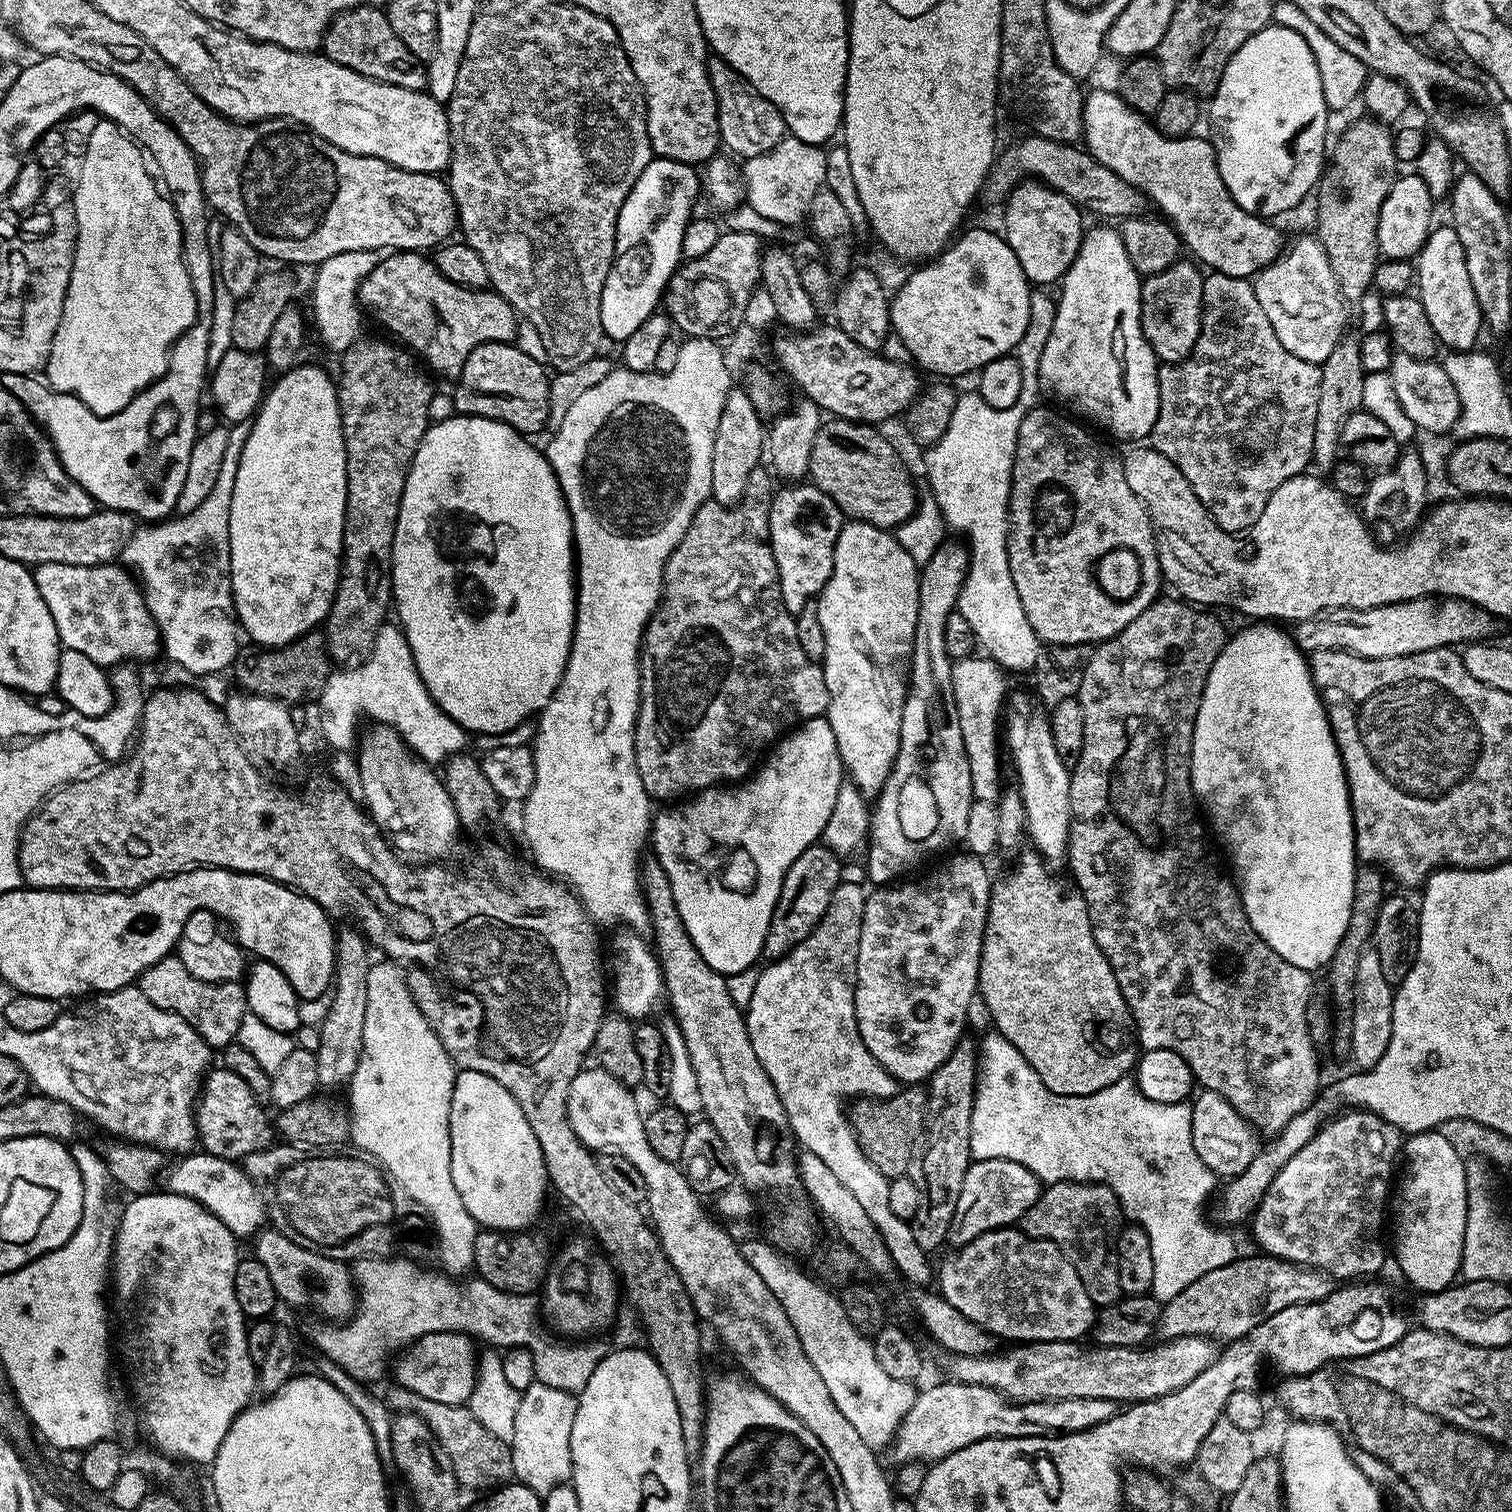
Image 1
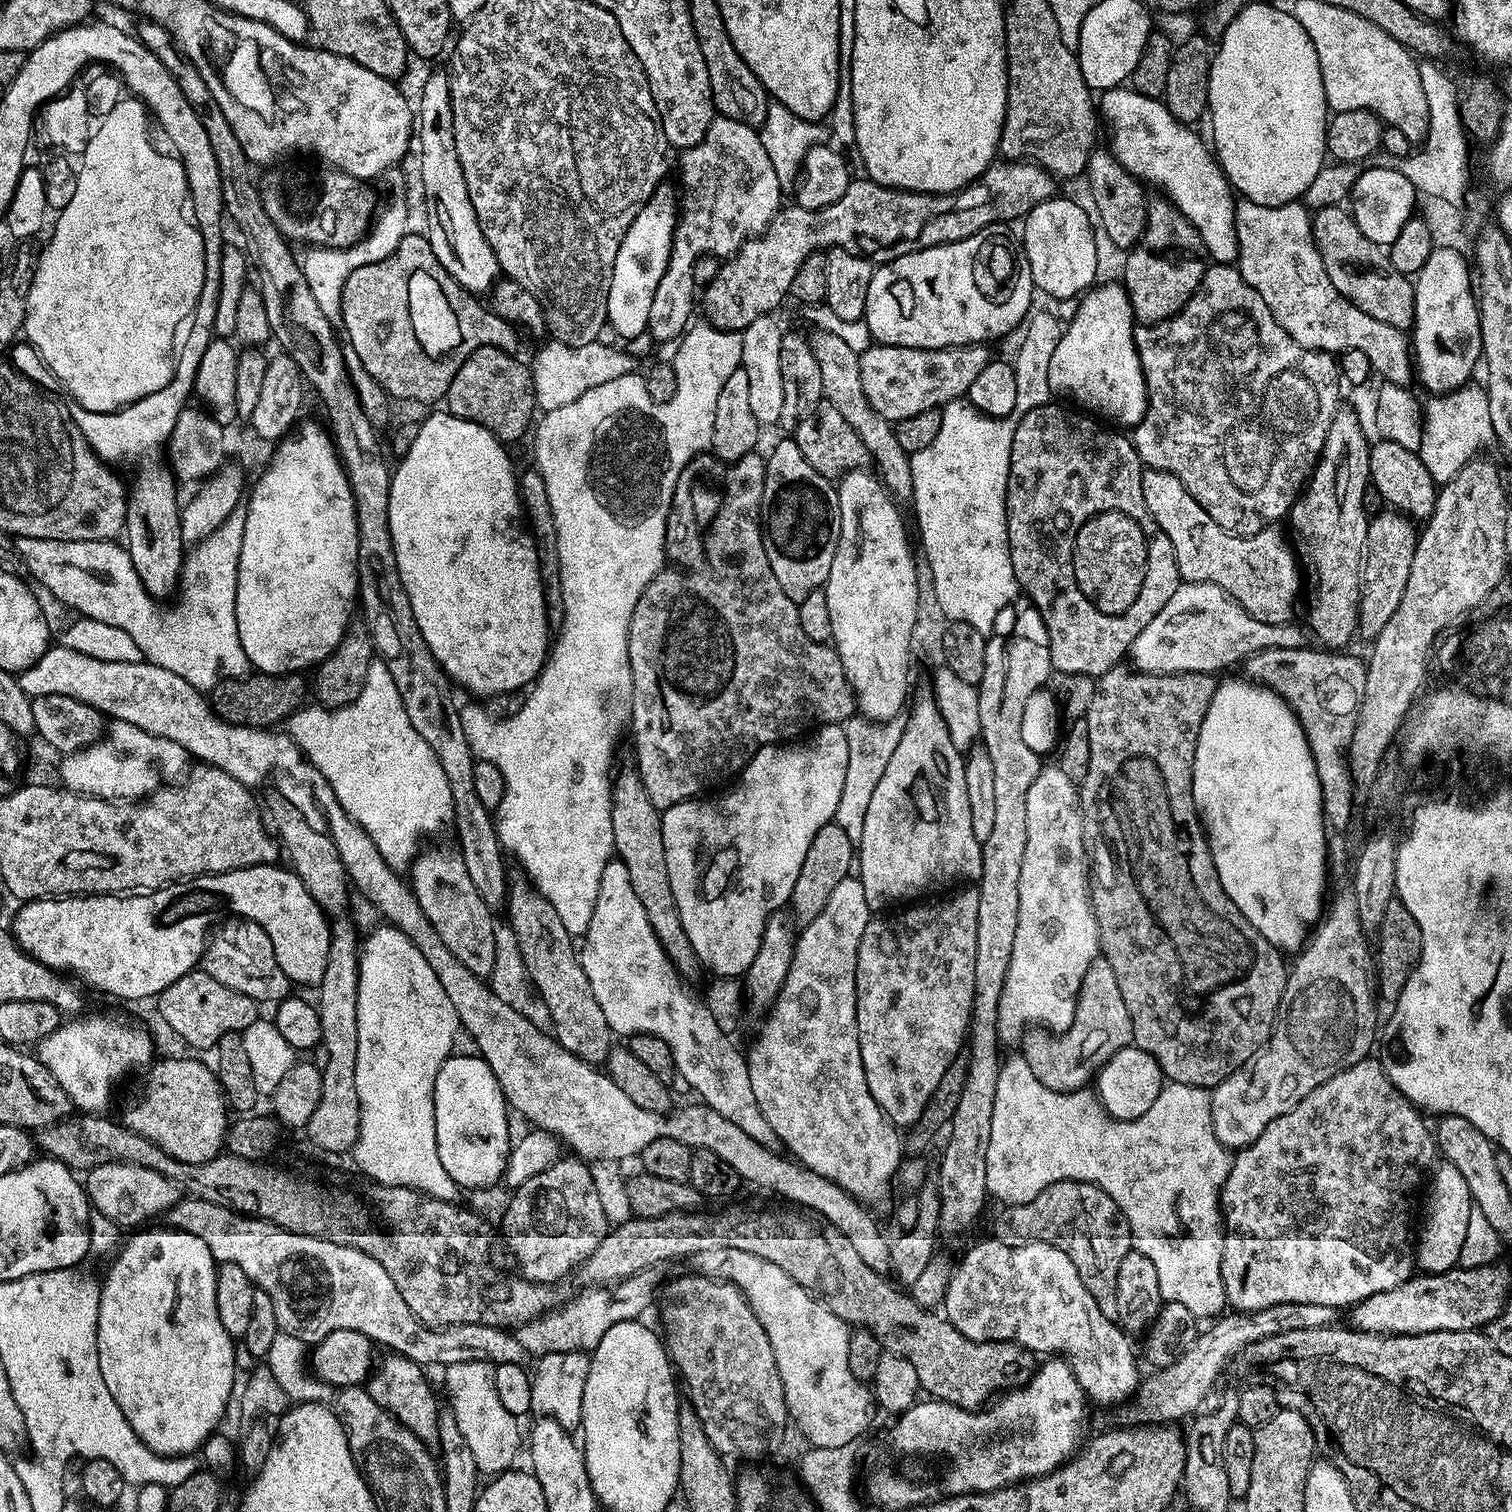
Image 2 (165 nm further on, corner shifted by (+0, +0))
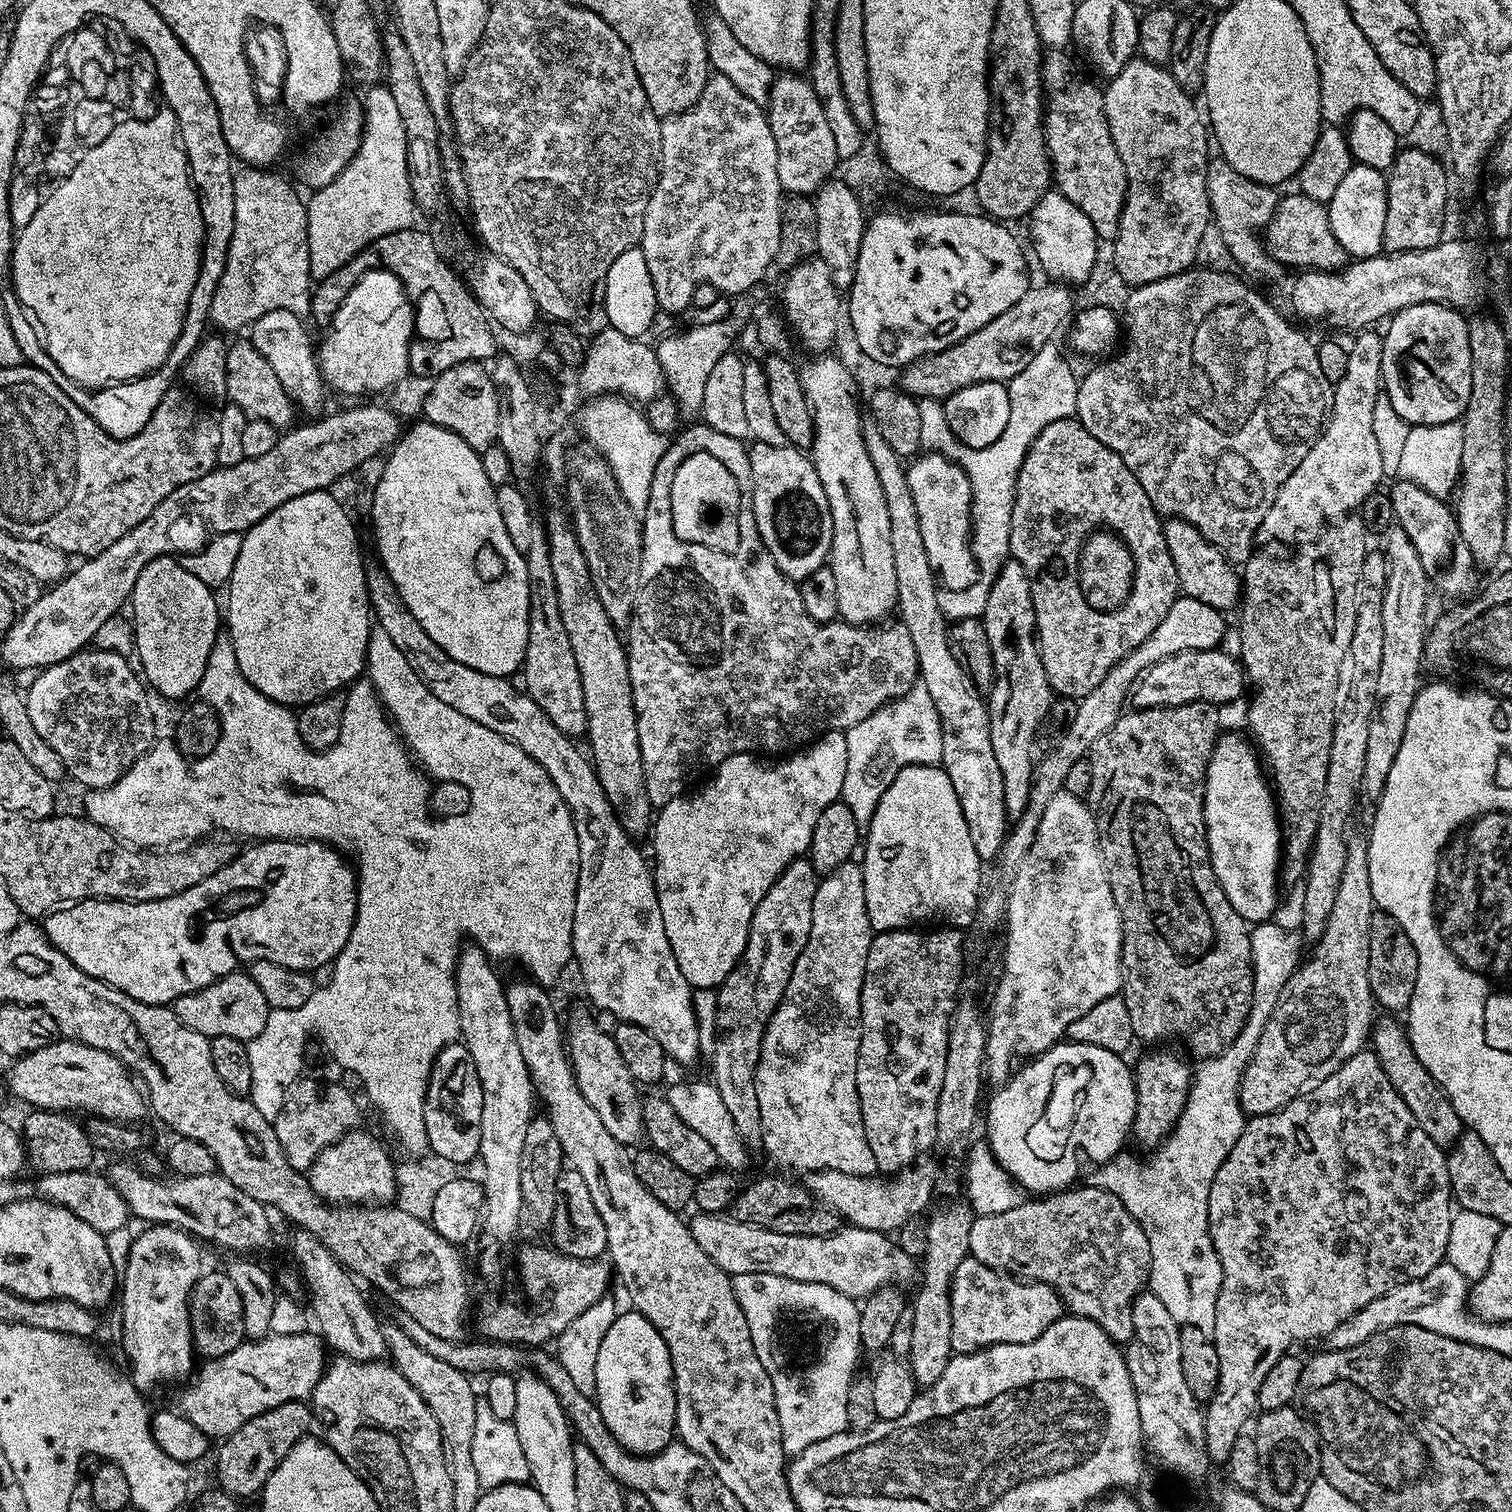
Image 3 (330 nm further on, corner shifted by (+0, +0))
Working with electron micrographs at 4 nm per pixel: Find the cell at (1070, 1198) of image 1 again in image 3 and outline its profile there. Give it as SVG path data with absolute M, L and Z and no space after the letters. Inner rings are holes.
M1091 1186L1075 1188L1025 1199L1022 1206L1002 1210L1002 1214L976 1216L970 1226L968 1251L971 1259L1007 1272L1009 1276L1049 1284L1060 1295L1069 1313L1098 1322L1112 1341L1124 1346L1134 1332L1132 1304L1145 1291L1152 1269L1150 1242L1140 1223L1130 1214L1130 1210L1126 1210L1126 1206L1122 1206L1117 1196Z

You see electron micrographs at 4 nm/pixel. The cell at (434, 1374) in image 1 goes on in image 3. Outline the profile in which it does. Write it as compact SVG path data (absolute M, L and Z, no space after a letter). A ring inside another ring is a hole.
M312 1330L285 1336L269 1334L263 1340L248 1340L230 1350L230 1354L205 1359L204 1365L195 1369L194 1375L180 1392L178 1411L187 1420L194 1422L194 1426L198 1426L206 1438L223 1438L234 1434L246 1422L258 1418L266 1410L274 1410L274 1406L282 1406L282 1402L307 1401L324 1373L324 1352L326 1345L323 1339Z

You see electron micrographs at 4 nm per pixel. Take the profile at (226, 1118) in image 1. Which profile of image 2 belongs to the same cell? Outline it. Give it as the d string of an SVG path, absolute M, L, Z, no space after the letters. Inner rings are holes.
M194 1058L158 1060L130 1083L122 1100L120 1122L124 1127L190 1165L210 1161L223 1151L230 1119L220 1080L209 1065Z

